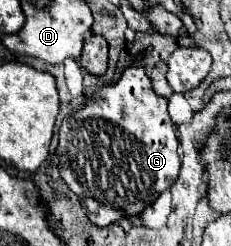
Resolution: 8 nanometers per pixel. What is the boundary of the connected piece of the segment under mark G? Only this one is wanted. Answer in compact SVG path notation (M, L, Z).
M127 67L115 85L101 87L97 93L91 95L83 109L63 119L59 129L57 153L61 161L61 177L79 197L91 223L105 227L119 221L121 217L139 215L175 183L181 167L177 149L177 125L167 113L167 99L159 97L153 91L151 79L143 67Z

